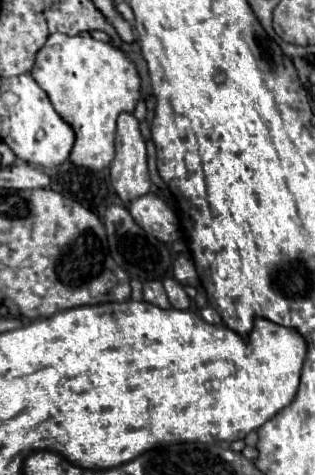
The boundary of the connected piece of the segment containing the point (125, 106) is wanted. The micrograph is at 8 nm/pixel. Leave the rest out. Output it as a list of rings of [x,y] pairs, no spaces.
[[[62,33],[50,35],[46,45],[38,51],[36,65],[32,69],[32,77],[46,91],[58,115],[72,125],[76,133],[76,143],[72,147],[70,161],[78,167],[86,167],[92,171],[106,169],[114,159],[114,135],[116,135],[116,119],[120,113],[134,113],[140,99],[140,75],[136,71],[134,61],[120,47],[104,41],[96,41],[92,37],[68,37]]]

